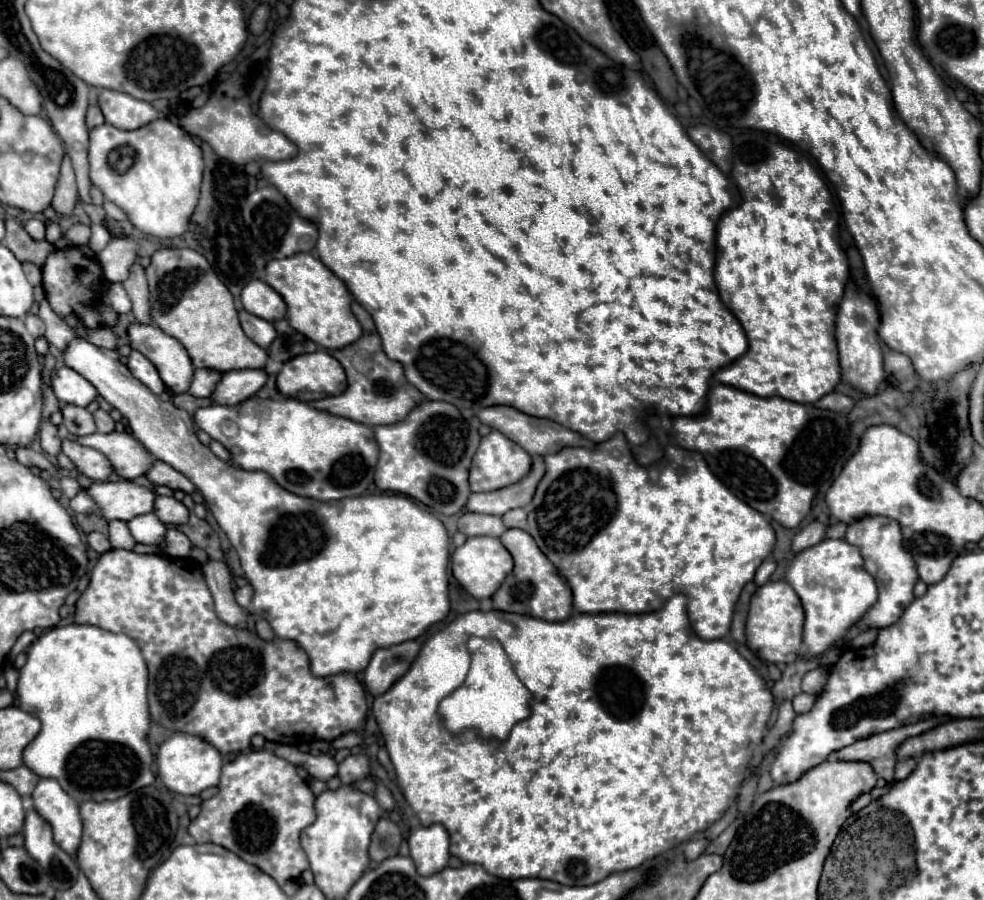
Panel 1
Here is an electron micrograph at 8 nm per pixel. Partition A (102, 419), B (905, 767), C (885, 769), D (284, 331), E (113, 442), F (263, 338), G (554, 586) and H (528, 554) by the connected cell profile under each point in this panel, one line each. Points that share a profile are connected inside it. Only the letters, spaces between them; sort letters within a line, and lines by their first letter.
A
B
C
D
E
F
G H

